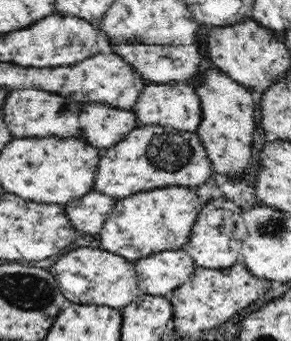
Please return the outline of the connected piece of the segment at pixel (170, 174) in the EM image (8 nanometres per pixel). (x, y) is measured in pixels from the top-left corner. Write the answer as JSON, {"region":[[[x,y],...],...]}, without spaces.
{"region":[[[169,126],[135,127],[111,147],[101,149],[100,153],[93,189],[113,199],[170,184],[201,186],[212,169],[212,163],[198,135]]]}

